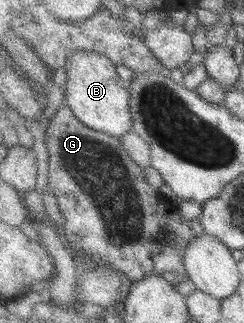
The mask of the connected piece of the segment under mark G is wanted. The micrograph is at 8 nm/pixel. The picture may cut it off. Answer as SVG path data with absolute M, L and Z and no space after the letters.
M69 104L60 105L45 132L51 154L49 189L57 197L59 208L66 218L65 236L74 254L112 267L127 275L133 283L153 275L164 277L174 284L189 280L185 254L188 245L204 234L202 219L186 220L182 217L179 200L149 184L144 167L132 158L124 143L83 123Z

